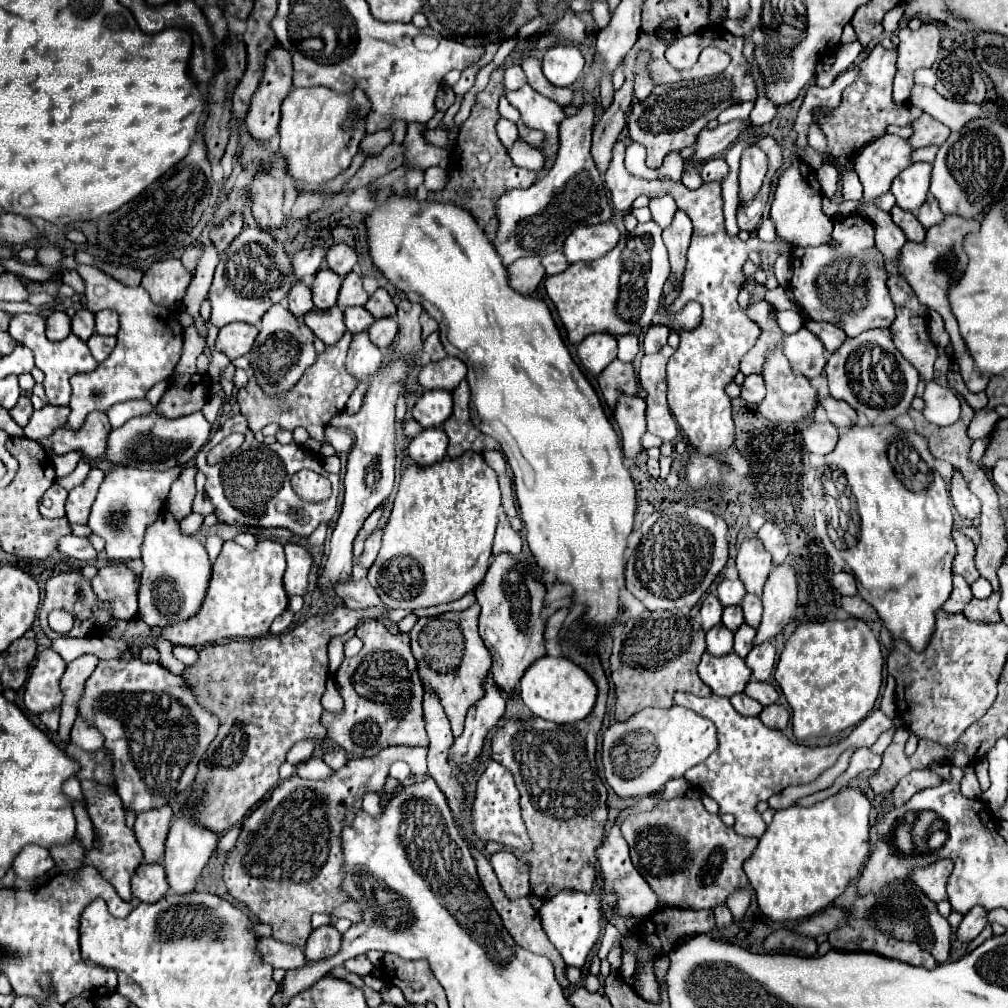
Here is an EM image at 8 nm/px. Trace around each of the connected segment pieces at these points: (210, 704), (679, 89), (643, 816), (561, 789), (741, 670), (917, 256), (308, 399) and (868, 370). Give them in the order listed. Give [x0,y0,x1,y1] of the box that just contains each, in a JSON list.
[[181,605,379,837],[627,25,757,169],[621,793,759,909],[485,641,609,899],[699,651,751,697],[897,215,989,391],[237,331,359,433],[825,329,919,423]]

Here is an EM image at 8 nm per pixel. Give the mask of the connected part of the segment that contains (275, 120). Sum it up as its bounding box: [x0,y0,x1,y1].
[245,43,293,141]

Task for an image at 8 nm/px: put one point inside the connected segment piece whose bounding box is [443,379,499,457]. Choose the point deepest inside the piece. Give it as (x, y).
(463, 436)

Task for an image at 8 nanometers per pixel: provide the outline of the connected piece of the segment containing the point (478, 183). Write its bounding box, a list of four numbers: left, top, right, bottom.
[427,69,537,237]

